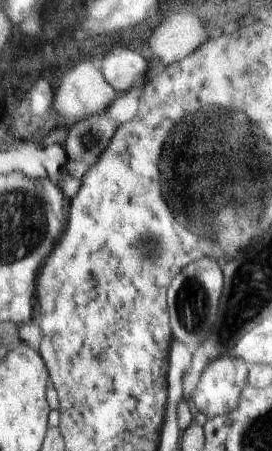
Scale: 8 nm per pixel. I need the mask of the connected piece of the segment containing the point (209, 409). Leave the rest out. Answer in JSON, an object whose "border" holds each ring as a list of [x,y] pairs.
{"border":[[[223,356],[203,370],[191,397],[191,407],[194,411],[205,413],[208,418],[225,415],[238,407],[245,383],[247,365],[243,360]]]}

